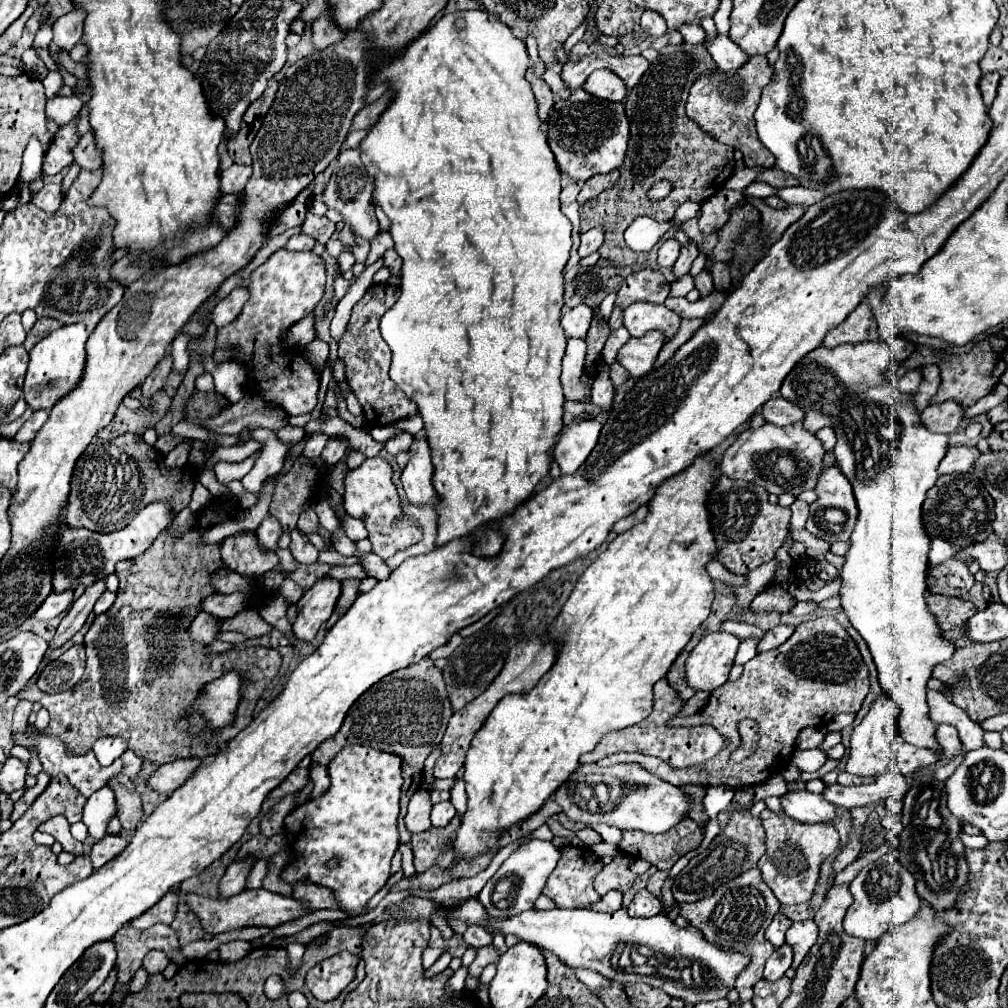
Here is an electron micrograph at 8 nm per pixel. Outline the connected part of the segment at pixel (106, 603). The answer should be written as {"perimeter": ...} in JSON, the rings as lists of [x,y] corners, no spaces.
{"perimeter":[[[104,591],[104,593],[98,597],[96,605],[94,605],[94,613],[96,613],[96,615],[100,615],[100,613],[108,611],[108,609],[112,607],[112,603],[114,603],[114,601],[116,601],[116,593],[112,593],[112,591]]]}

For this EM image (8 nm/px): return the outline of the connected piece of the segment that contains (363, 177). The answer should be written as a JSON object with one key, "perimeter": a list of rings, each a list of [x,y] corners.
{"perimeter":[[[344,149],[332,169],[332,179],[326,185],[324,191],[324,201],[328,207],[340,211],[344,219],[352,225],[354,233],[360,235],[362,239],[372,239],[378,235],[378,219],[374,215],[374,205],[372,205],[372,191],[374,191],[374,179],[368,175],[364,163],[360,161],[360,149]]]}

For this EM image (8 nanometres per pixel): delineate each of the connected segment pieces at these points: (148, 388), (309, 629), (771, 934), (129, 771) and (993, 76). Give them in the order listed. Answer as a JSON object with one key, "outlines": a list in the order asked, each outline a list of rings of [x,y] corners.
{"outlines":[[[[168,353],[168,355],[158,363],[158,367],[148,375],[148,379],[140,385],[142,395],[144,395],[144,397],[152,397],[158,389],[162,389],[162,385],[166,383],[170,371],[172,371],[172,357],[170,357],[170,353]]],[[[318,579],[296,603],[298,617],[292,625],[294,635],[300,641],[312,641],[322,623],[326,623],[334,611],[336,599],[340,595],[340,581]]],[[[776,913],[774,915],[774,919],[772,919],[772,923],[770,923],[770,927],[766,929],[766,939],[778,949],[778,947],[782,947],[784,945],[784,935],[786,935],[786,929],[792,925],[792,921],[788,919],[788,917],[784,917],[784,915],[780,915],[780,913]]],[[[126,751],[122,755],[122,761],[124,761],[124,771],[122,773],[130,779],[136,779],[138,773],[142,771],[142,759],[134,751]]],[[[986,73],[980,81],[980,91],[982,91],[982,97],[984,97],[984,103],[990,107],[994,97],[996,97],[996,89],[998,89],[998,81],[1000,81],[1000,75],[998,73]]]]}

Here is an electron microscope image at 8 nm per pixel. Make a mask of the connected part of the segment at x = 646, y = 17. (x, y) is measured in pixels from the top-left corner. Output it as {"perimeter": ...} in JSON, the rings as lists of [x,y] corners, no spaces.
{"perimeter":[[[644,11],[642,19],[640,19],[640,27],[642,27],[644,33],[654,35],[654,37],[664,35],[666,29],[668,29],[666,23],[664,23],[664,19],[658,13],[654,13],[654,11]]]}

